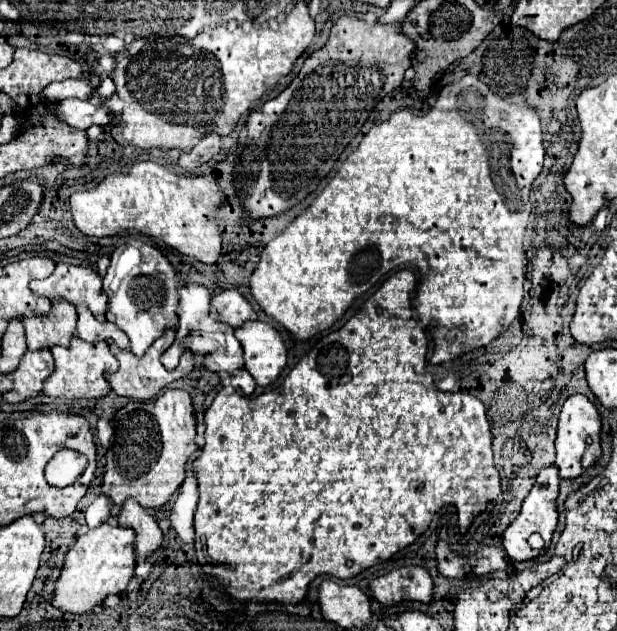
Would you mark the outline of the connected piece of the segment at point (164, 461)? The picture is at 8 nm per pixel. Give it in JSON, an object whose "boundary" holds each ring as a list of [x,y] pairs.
{"boundary":[[[166,389],[160,397],[150,401],[130,401],[124,409],[114,415],[114,435],[110,439],[110,447],[106,451],[106,471],[102,479],[100,491],[110,497],[110,501],[118,507],[124,505],[126,499],[136,499],[144,509],[162,507],[182,485],[186,461],[198,451],[194,443],[196,437],[196,419],[190,395],[182,389]]]}

